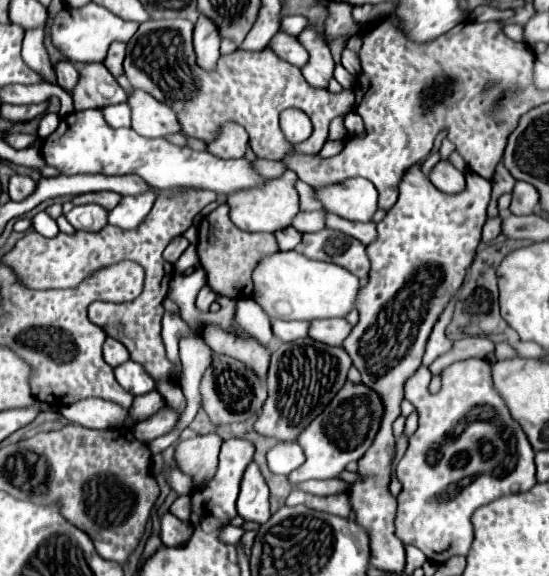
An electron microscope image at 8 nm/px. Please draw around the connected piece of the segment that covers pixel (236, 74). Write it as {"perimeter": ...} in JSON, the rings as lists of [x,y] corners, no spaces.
{"perimeter":[[[183,18],[147,20],[127,42],[123,64],[125,76],[135,88],[149,92],[153,98],[175,110],[185,136],[211,142],[221,124],[237,122],[247,130],[257,158],[281,160],[291,146],[281,134],[279,114],[285,108],[299,108],[311,118],[313,134],[297,144],[297,150],[303,154],[319,154],[329,136],[329,122],[355,106],[351,88],[341,90],[339,94],[333,94],[327,88],[313,88],[305,82],[297,66],[277,58],[267,48],[261,52],[235,50],[233,54],[221,56],[213,70],[201,70],[195,60],[191,34],[193,24]]]}

